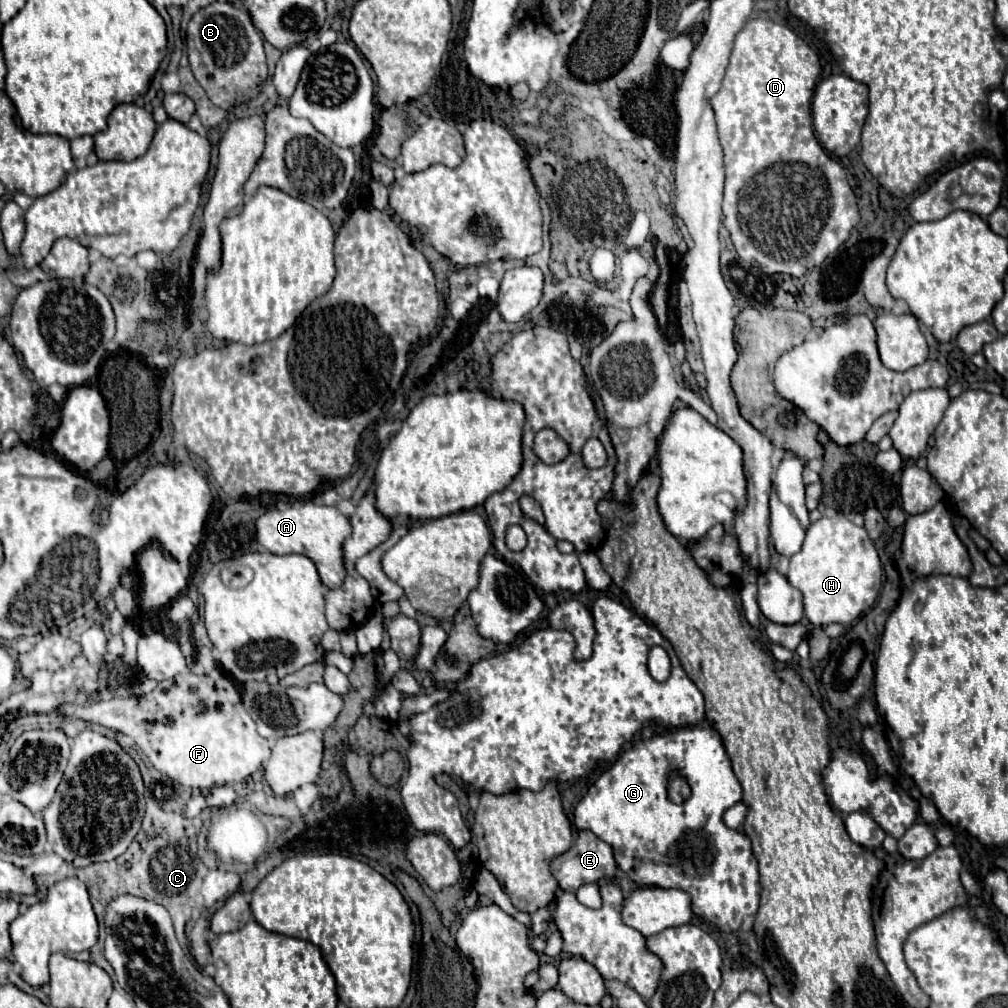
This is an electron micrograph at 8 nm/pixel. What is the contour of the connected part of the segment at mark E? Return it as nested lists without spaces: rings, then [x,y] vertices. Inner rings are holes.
[[[579,831],[569,851],[551,859],[551,873],[563,891],[577,891],[585,883],[611,879],[617,865],[613,849],[591,831]]]

